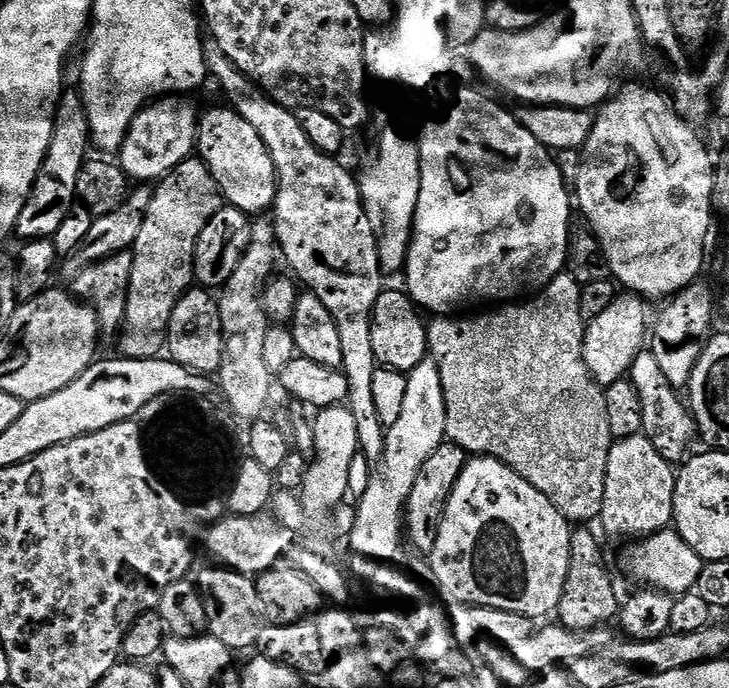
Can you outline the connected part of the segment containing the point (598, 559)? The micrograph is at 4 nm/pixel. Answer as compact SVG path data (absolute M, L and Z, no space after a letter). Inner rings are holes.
M580 526L572 533L570 570L566 574L566 586L562 590L558 609L558 622L572 632L589 632L611 625L611 620L613 623L617 619L622 603L621 597L616 597L612 576L604 565L604 552L590 529L588 526Z

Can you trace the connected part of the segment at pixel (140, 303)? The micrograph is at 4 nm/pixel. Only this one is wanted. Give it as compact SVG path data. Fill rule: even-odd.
M199 158L184 160L174 171L169 172L152 188L152 197L144 209L142 230L138 230L138 238L131 246L132 269L130 270L130 286L126 298L126 314L118 333L121 357L129 360L154 360L165 351L168 342L168 323L170 314L174 314L174 306L193 287L194 246L198 234L206 227L206 222L218 214L222 207L220 188L214 182L210 170Z

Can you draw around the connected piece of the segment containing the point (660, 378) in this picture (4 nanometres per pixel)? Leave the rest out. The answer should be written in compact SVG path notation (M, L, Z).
M651 350L638 354L638 358L632 363L630 379L638 390L638 398L642 398L643 435L647 436L654 450L658 450L662 458L666 458L668 464L679 465L693 451L692 443L697 443L698 440L696 420L690 414L689 405L682 399L678 389L670 386L670 381L666 379L666 374L662 374L662 366L658 366Z

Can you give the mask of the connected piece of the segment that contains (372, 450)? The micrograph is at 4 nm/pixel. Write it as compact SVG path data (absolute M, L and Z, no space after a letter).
M214 46L205 47L204 61L208 64L211 79L220 83L222 91L228 95L227 103L240 115L258 130L258 138L266 146L266 150L271 154L276 171L276 202L274 213L276 212L276 240L280 243L279 251L282 253L282 260L292 267L291 275L307 291L313 292L320 299L322 306L330 310L334 322L338 326L338 335L342 341L342 371L348 383L348 398L346 406L350 414L354 414L354 423L358 426L358 446L360 452L369 462L379 462L384 457L384 437L386 429L384 423L378 418L378 410L375 409L374 389L370 386L374 382L374 374L377 370L376 355L374 354L374 342L372 341L372 311L378 302L382 285L380 276L380 247L376 245L376 231L372 228L370 218L364 209L364 199L360 197L360 185L357 177L351 176L339 163L339 159L327 156L324 152L319 152L306 138L306 130L298 126L298 118L291 108L283 108L277 100L263 95L261 89L253 81L244 76Z

